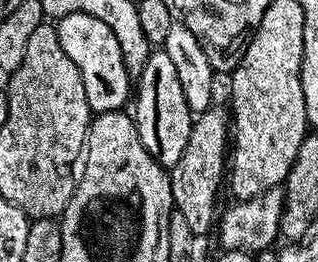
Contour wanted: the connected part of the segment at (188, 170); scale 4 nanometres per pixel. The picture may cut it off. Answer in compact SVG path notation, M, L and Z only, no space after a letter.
M219 103L212 104L211 108L207 109L204 113L198 114L191 122L191 130L189 131L189 143L185 143L185 151L181 151L181 159L177 159L177 163L173 166L170 166L169 176L171 178L171 203L174 209L174 212L179 213L183 216L184 219L189 222L189 231L193 231L195 233L196 238L203 239L203 236L206 235L207 232L212 232L213 224L217 219L217 209L215 213L215 200L219 197L219 188L224 188L225 185L225 174L229 169L229 126L232 124L231 114L228 112L226 108L223 109L219 106Z

